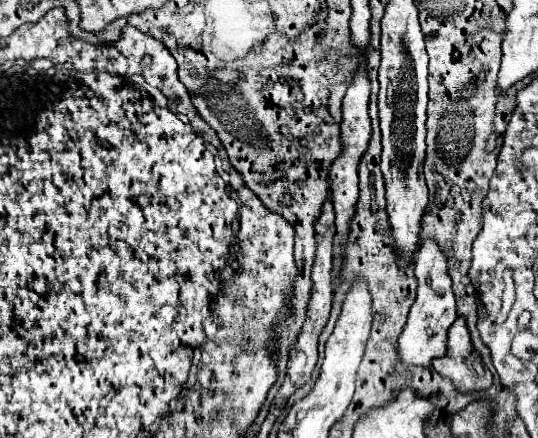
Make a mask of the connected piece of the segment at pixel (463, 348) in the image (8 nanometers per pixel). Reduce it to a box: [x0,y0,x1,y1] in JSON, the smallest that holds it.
[433,318,491,392]

